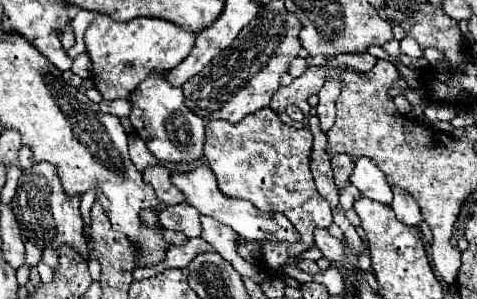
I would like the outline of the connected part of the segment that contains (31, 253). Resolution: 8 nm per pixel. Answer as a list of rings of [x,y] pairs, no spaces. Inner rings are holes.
[[[24,241],[24,245],[26,245],[26,263],[30,265],[30,267],[34,267],[34,265],[38,265],[38,261],[42,259],[42,249],[38,249],[32,241]]]

